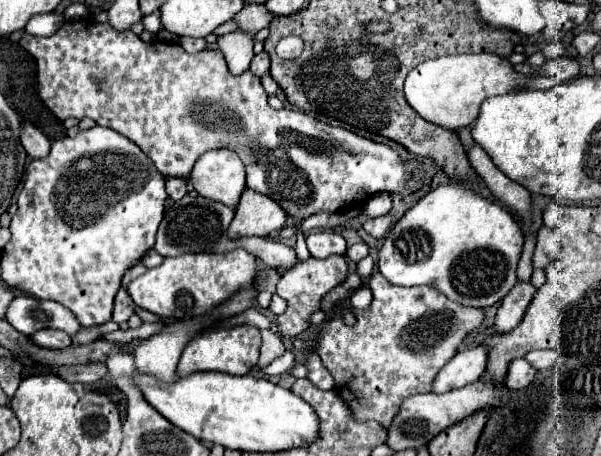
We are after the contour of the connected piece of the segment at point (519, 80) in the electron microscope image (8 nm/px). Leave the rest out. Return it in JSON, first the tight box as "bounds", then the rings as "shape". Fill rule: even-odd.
{"bounds":[404,54,556,130],"shape":[[[456,54],[456,56],[442,56],[434,60],[426,60],[420,66],[416,66],[404,84],[406,100],[408,104],[428,122],[446,126],[450,130],[458,130],[464,126],[470,126],[480,106],[486,98],[508,94],[516,90],[546,90],[550,86],[556,86],[556,78],[548,76],[524,76],[514,70],[508,58],[496,56],[496,54]]]}

